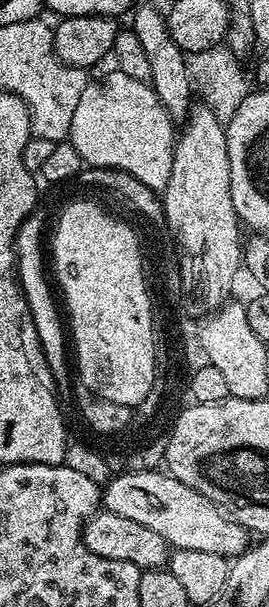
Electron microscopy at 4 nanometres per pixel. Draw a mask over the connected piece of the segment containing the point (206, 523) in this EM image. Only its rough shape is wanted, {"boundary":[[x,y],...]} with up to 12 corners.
{"boundary":[[168,471],[110,476],[104,508],[173,549],[234,559],[251,534]]}

